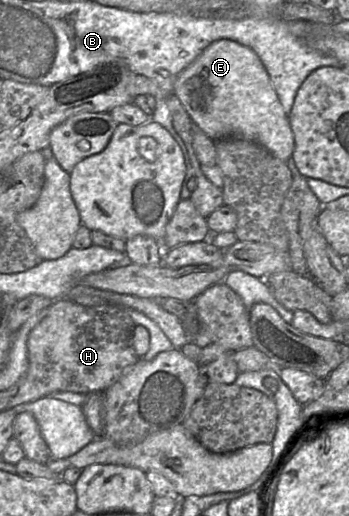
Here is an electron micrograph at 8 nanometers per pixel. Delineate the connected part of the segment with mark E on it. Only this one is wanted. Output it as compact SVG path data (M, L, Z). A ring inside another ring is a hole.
M228 39L209 44L176 77L173 94L190 119L214 141L243 138L258 143L281 161L292 157L294 138L269 76L257 55Z

